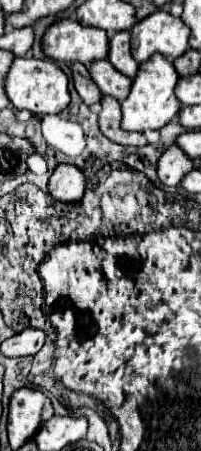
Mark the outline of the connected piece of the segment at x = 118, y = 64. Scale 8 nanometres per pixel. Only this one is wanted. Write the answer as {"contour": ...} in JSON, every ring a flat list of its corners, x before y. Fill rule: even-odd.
{"contour":[[118,32,118,34,114,34,114,38,110,40,108,60,124,76,128,76,128,78,136,76,140,64,130,54,130,32]]}

